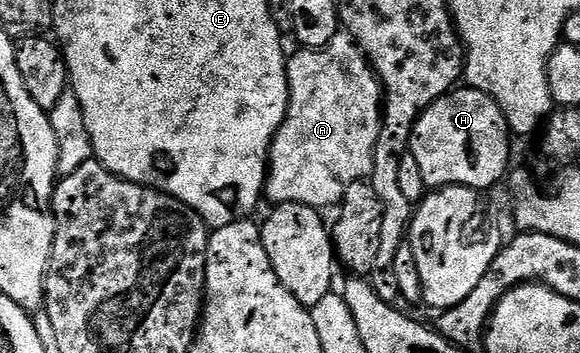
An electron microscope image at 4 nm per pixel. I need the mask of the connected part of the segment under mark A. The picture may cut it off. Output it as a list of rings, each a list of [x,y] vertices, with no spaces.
[[[349,33],[335,34],[333,40],[329,40],[329,44],[319,50],[299,48],[296,51],[295,55],[287,58],[289,104],[285,120],[271,142],[265,198],[266,201],[271,201],[271,204],[296,202],[316,208],[335,208],[342,203],[345,188],[349,188],[349,184],[370,179],[373,152],[379,126],[383,122],[385,95],[371,63],[363,54],[363,49]]]

